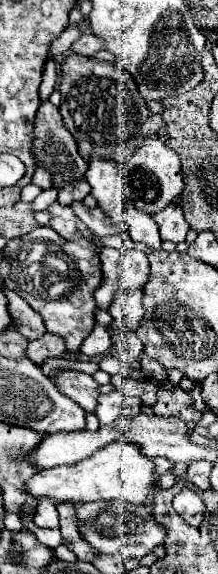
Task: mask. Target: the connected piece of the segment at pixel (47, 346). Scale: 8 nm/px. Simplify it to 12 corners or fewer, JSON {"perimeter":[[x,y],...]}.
{"perimeter":[[45,333],[25,353],[41,367],[49,357],[63,357],[63,339]]}

